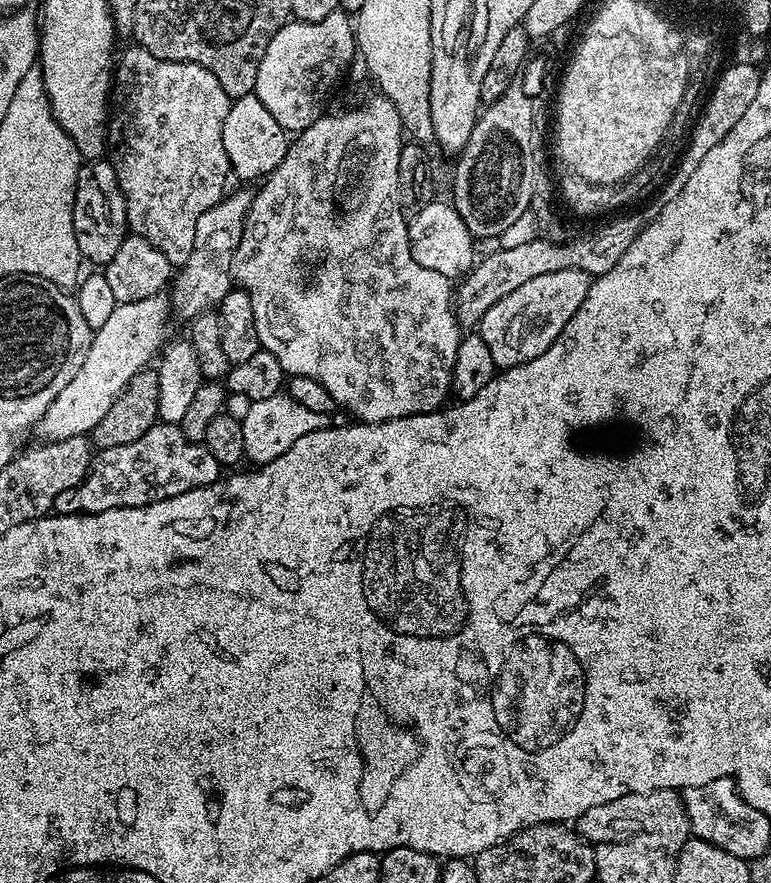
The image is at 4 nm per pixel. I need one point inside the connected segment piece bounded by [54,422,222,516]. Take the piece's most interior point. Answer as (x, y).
(163, 463)

